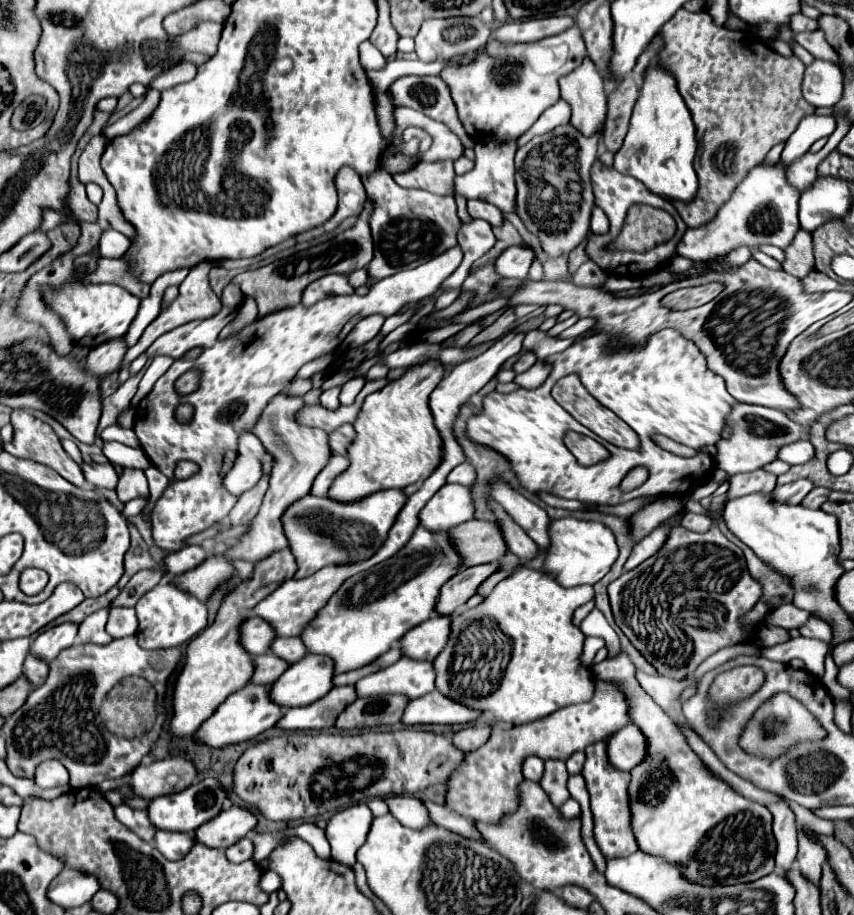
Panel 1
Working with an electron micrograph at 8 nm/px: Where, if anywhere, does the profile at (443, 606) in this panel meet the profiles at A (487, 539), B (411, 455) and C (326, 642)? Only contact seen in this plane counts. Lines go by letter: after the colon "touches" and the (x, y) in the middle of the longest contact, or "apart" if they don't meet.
A: touches (478, 564)
B: apart
C: touches (440, 589)

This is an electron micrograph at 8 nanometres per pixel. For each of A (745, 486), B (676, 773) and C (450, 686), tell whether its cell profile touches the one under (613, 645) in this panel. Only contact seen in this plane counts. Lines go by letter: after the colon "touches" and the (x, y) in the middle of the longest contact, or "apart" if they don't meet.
A: apart
B: touches (615, 656)
C: touches (581, 631)

